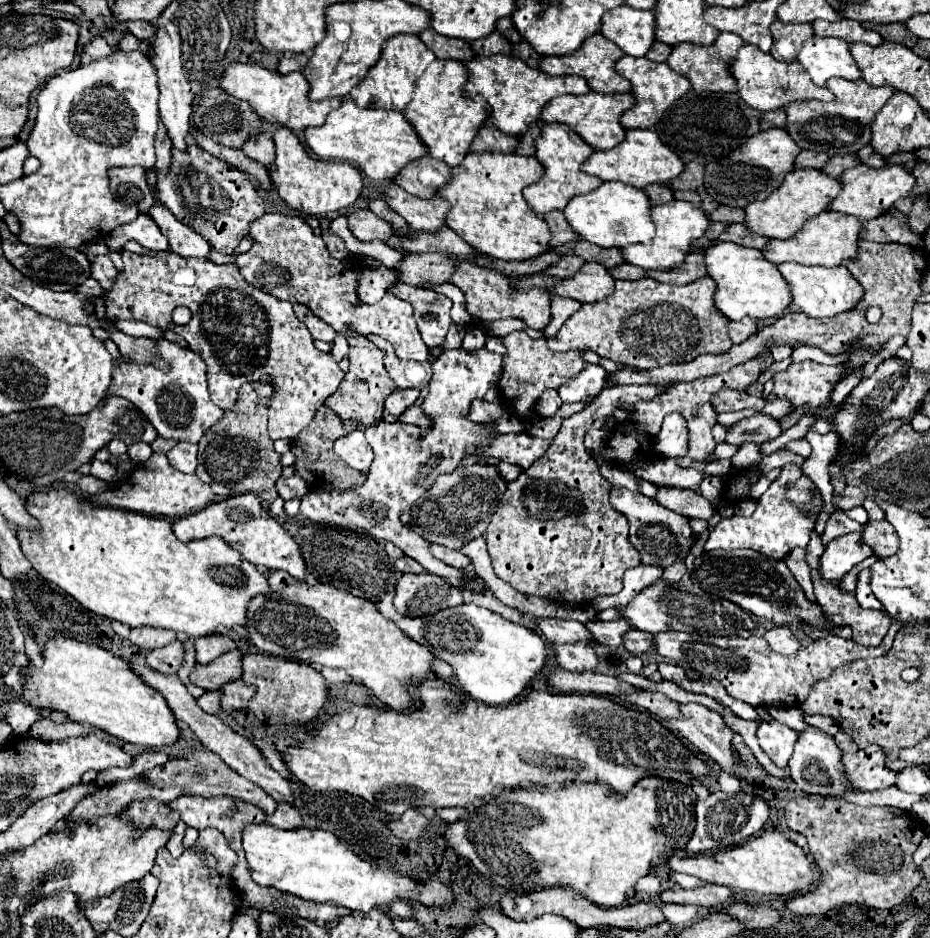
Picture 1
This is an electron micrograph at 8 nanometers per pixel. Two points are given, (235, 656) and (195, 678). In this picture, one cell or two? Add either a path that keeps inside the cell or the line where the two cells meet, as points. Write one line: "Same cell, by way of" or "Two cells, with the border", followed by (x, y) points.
Same cell, by way of (216, 669)

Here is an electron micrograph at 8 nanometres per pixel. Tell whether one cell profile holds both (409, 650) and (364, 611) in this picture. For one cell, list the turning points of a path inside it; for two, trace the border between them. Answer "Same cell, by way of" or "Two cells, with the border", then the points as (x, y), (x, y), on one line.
Same cell, by way of (379, 643)

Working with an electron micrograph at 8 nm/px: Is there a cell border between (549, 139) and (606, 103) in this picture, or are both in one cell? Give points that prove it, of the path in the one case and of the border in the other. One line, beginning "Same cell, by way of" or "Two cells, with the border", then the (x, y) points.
Two cells, with the border (541, 124), (566, 124), (570, 130), (579, 134), (580, 138), (583, 138), (584, 142), (587, 142), (595, 151)

